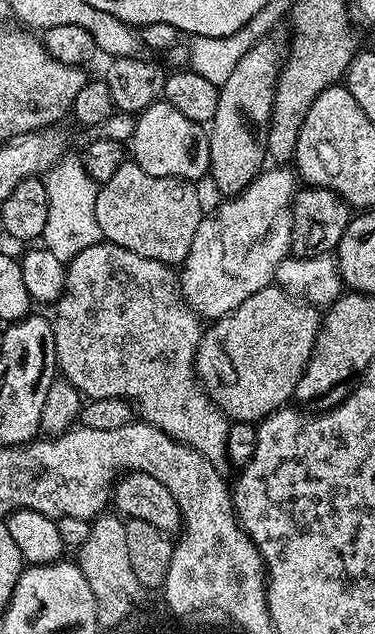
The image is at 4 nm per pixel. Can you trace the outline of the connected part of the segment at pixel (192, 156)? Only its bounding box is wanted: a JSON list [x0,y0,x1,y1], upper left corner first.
[129,99,211,183]

